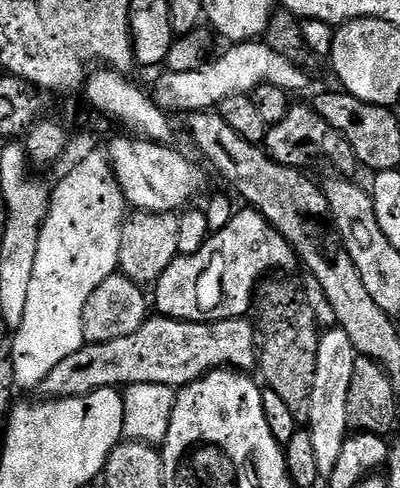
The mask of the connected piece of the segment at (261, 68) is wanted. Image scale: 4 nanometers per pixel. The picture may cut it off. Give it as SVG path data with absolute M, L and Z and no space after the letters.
M262 40L233 43L228 50L215 62L211 61L196 71L180 71L163 73L154 99L160 108L174 112L182 110L184 114L211 111L219 107L226 97L249 95L260 84L270 84L296 94L310 84L310 75L305 69L294 65L282 54L274 52Z

